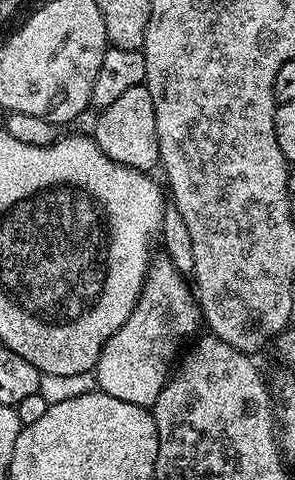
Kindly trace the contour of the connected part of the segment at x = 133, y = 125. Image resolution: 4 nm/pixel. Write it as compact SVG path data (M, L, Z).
M146 84L131 88L130 91L124 91L122 95L109 103L98 114L95 121L95 133L93 140L97 147L113 163L121 163L130 169L140 171L151 171L159 165L159 144L157 143L157 119L153 111L153 95L149 95Z

